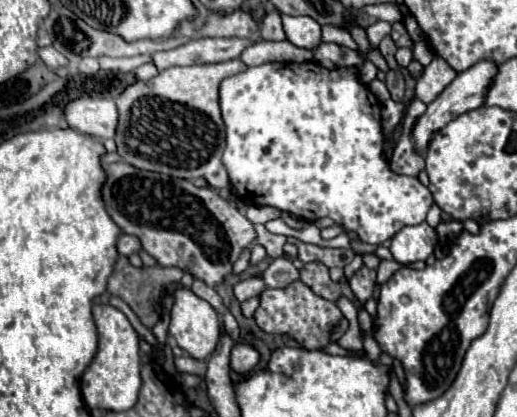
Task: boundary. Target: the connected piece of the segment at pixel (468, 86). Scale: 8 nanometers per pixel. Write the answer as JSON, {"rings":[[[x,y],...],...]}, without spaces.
{"rings":[[[479,62],[479,64],[475,64],[473,68],[469,68],[469,70],[461,72],[461,74],[457,74],[457,78],[437,96],[435,102],[431,102],[431,104],[427,106],[427,112],[417,120],[417,124],[415,124],[415,128],[413,128],[413,146],[415,146],[415,150],[417,150],[419,154],[427,152],[429,140],[433,138],[435,132],[439,132],[443,126],[447,126],[447,124],[449,124],[453,118],[457,118],[459,114],[465,114],[465,112],[469,112],[469,110],[479,108],[479,106],[483,104],[483,100],[485,100],[485,92],[487,92],[487,88],[489,88],[489,84],[491,84],[491,80],[493,80],[495,74],[497,74],[497,68],[495,68],[495,64],[491,64],[491,62]]]}

